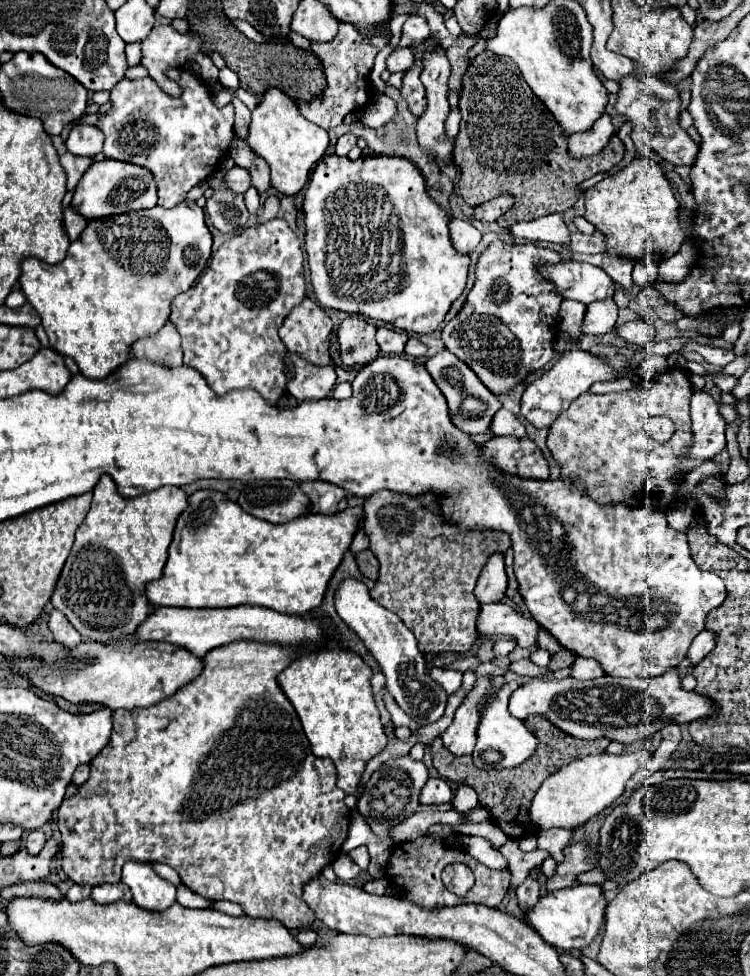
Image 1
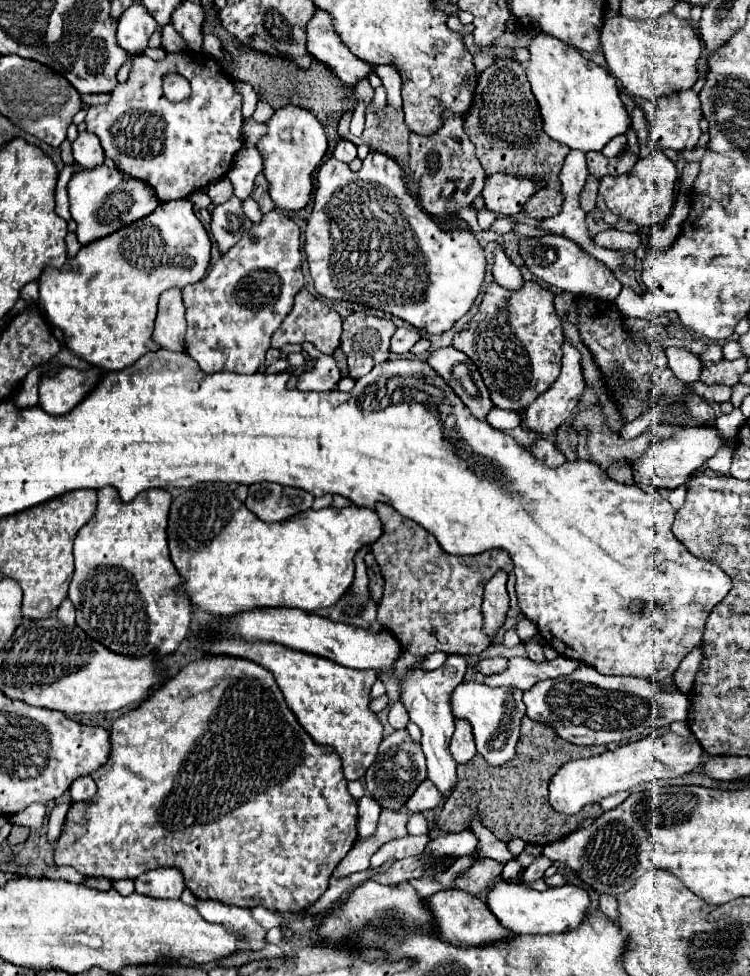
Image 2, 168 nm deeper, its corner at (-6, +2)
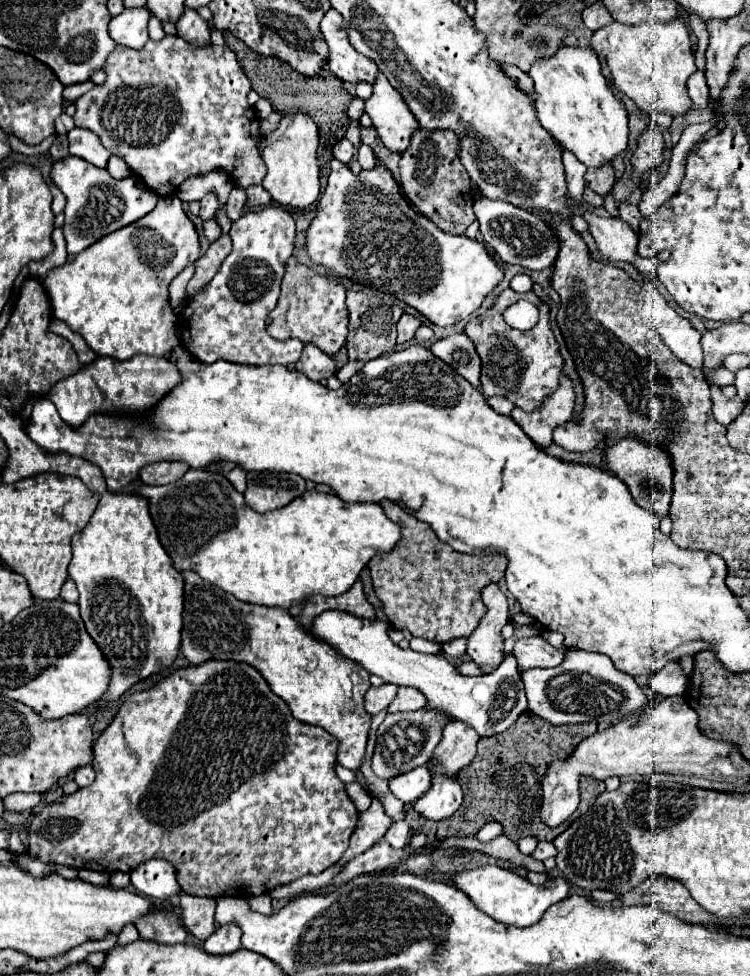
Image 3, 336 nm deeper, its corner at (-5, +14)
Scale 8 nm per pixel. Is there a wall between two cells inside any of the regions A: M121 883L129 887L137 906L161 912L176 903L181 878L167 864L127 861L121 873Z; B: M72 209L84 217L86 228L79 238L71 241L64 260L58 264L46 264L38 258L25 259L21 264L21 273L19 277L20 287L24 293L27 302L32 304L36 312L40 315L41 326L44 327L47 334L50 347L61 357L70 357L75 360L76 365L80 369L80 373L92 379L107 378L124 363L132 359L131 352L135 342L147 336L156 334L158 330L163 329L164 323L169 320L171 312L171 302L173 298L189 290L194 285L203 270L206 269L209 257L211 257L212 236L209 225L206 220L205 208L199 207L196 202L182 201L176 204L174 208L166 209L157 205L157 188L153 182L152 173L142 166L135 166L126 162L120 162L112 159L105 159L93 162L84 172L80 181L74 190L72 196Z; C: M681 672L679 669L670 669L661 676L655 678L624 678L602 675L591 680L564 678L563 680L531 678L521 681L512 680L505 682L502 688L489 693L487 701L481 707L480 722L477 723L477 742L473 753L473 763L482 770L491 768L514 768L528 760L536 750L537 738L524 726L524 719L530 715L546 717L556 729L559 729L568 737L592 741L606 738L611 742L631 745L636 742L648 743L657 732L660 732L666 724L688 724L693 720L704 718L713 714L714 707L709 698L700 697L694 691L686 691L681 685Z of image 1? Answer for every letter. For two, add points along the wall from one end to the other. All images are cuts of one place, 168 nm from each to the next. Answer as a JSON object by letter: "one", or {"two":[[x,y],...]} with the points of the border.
{"A":{"two":[[151,863],[151,867],[162,878],[176,887]]},"B":{"two":[[157,205],[103,217],[100,220],[87,221]]},"C":{"two":[[520,684],[508,698],[508,710],[522,721]]}}

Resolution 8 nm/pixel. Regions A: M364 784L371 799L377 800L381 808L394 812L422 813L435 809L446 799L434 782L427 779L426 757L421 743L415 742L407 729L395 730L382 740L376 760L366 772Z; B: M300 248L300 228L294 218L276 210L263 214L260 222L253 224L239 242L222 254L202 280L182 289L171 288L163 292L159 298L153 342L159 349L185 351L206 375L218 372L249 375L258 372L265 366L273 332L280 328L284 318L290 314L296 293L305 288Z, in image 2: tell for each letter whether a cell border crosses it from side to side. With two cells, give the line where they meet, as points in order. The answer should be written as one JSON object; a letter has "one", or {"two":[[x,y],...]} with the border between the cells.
{"A":{"two":[[427,779],[405,801],[406,809]]},"B":{"two":[[181,289],[180,295],[186,321],[184,334],[185,350]]}}

